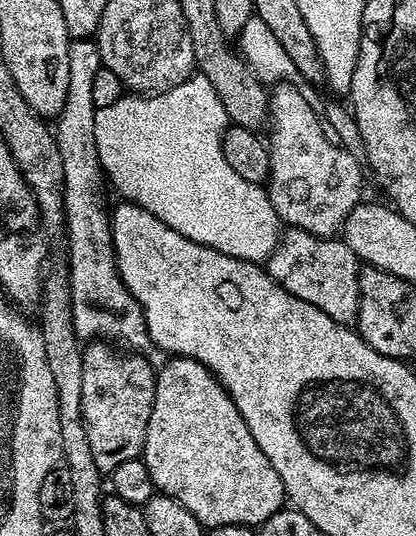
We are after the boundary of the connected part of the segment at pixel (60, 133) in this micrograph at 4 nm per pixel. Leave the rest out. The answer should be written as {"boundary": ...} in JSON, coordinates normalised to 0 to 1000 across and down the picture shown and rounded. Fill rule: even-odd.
{"boundary":[[[221,71],[173,75],[166,119],[171,136],[161,151],[161,188],[132,224],[132,250],[142,293],[151,293],[151,431],[166,437],[161,511],[180,621],[197,636],[269,636],[310,651],[349,651],[339,647],[356,649],[361,636],[344,576],[286,517],[272,463],[272,418],[257,386],[252,394],[252,364],[243,358],[248,321],[238,278],[228,271],[228,211],[236,201],[228,196],[228,136],[238,136],[248,119],[231,78]]]}

